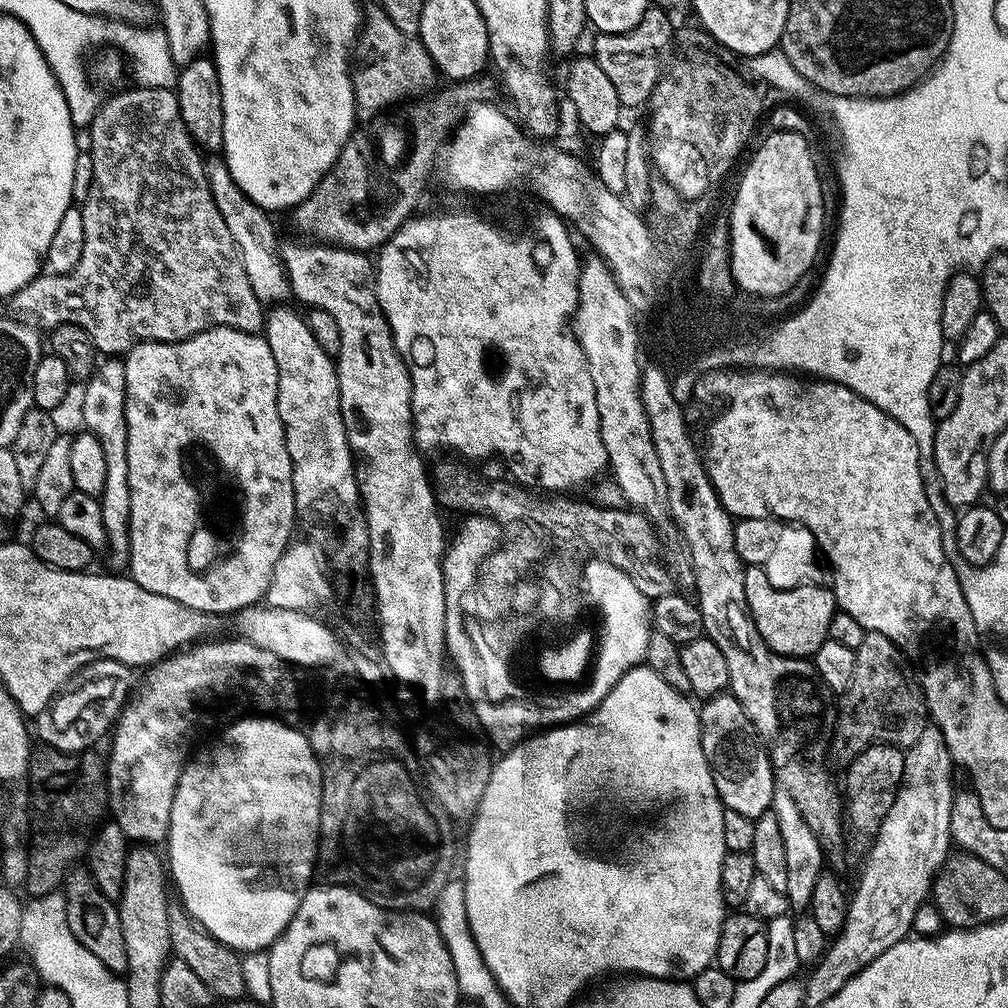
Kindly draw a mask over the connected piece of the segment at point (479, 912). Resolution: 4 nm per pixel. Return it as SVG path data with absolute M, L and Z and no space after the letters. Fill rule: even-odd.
M643 662L631 668L620 684L606 694L594 714L585 716L579 722L557 724L554 730L537 731L531 738L525 739L522 746L510 747L502 756L500 764L492 764L492 775L471 821L469 852L464 856L462 874L463 917L468 920L469 930L482 930L473 934L473 942L477 944L485 967L493 974L504 974L498 980L501 989L508 982L516 982L516 986L520 984L522 990L530 994L544 992L546 988L558 994L568 992L568 984L564 984L564 988L560 988L560 984L544 984L544 988L540 988L540 980L518 980L517 976L524 976L524 972L517 972L518 968L524 968L524 964L536 964L536 960L528 960L524 952L556 952L556 956L568 956L572 972L576 972L576 964L584 964L584 960L580 960L580 952L604 952L605 974L624 972L620 974L681 982L691 981L702 970L713 967L719 933L726 915L722 894L722 862L729 850L726 838L722 838L725 807L718 802L720 795L714 786L712 773L708 771L704 751L700 748L697 705L686 698L685 693L674 690L674 686L666 686L666 682L662 682L662 678L658 678Z

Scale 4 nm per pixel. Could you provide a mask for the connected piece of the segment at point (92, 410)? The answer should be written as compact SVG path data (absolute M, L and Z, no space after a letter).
M104 358L97 363L86 383L83 385L86 398L82 405L83 431L94 434L102 446L106 457L106 486L100 491L102 522L106 522L108 542L106 553L113 569L124 570L128 567L128 523L130 522L130 478L126 466L126 370L123 359Z

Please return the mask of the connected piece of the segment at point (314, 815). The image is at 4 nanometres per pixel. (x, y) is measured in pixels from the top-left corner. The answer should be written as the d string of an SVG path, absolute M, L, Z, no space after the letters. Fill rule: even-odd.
M232 722L227 725L228 732L224 732L220 736L220 741L213 746L209 752L204 752L200 757L189 759L185 764L182 774L180 775L180 781L178 786L174 790L174 806L170 806L170 822L168 823L168 838L166 841L166 847L168 847L168 856L166 852L166 868L170 873L171 883L174 885L174 892L178 895L179 903L183 904L188 910L189 916L193 917L197 924L201 925L210 932L215 940L224 944L233 952L240 954L245 950L251 950L254 952L263 952L265 949L269 949L272 946L272 941L277 940L282 933L286 930L287 924L290 922L290 918L298 910L300 905L300 897L303 893L307 892L310 887L310 881L308 881L308 868L315 869L318 864L318 841L320 839L320 799L322 798L322 778L320 777L320 763L316 761L315 756L310 754L310 745L307 739L299 736L298 733L292 732L292 728L288 724L240 724L244 722Z

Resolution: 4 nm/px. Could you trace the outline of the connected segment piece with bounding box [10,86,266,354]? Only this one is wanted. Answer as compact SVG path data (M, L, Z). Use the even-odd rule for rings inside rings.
M131 87L109 100L105 99L96 109L96 117L92 119L86 132L89 142L92 143L90 151L94 178L90 182L90 194L82 202L82 227L86 229L86 246L82 246L82 258L78 258L78 266L74 266L74 270L70 270L66 276L41 274L30 281L25 288L11 297L10 304L16 307L15 315L40 330L51 330L63 324L82 326L82 330L90 334L92 344L100 354L127 354L133 346L145 344L147 340L178 342L211 328L233 328L259 333L266 319L265 305L260 303L254 290L250 290L250 278L246 278L246 270L242 270L234 238L230 238L230 230L226 230L226 222L222 222L218 206L214 206L214 194L210 194L201 149L192 143L192 135L182 122L175 91L170 88Z

